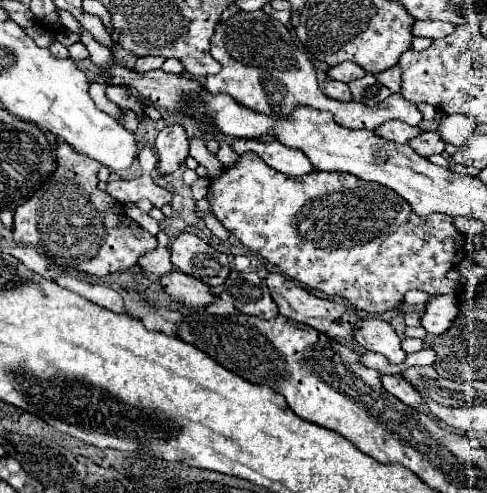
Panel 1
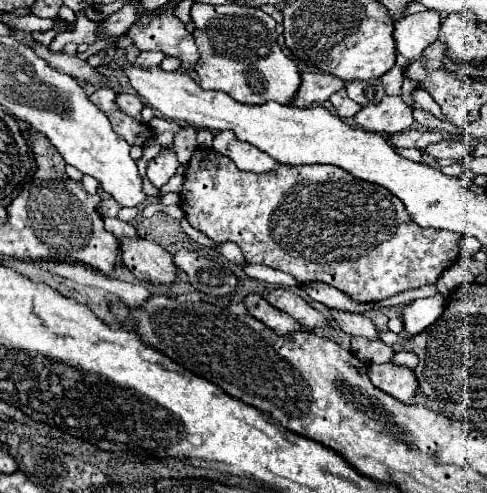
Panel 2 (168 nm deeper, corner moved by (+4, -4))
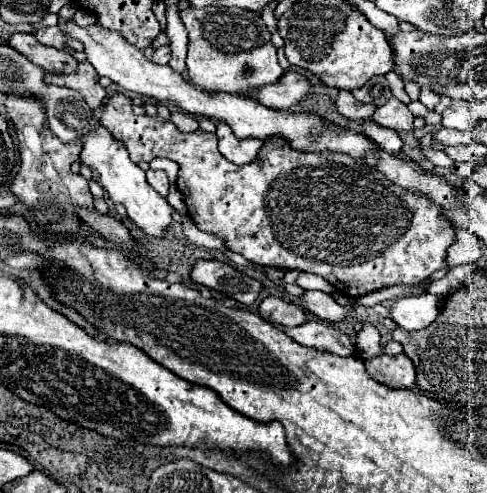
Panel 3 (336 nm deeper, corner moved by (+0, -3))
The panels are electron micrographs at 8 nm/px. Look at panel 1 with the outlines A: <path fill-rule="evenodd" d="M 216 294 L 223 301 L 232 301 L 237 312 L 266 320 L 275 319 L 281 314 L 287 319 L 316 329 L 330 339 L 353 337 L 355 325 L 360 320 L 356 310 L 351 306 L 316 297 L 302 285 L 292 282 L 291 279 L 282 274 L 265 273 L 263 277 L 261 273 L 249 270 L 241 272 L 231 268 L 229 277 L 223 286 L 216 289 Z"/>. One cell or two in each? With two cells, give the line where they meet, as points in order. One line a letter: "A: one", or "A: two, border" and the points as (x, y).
A: two, border (264, 277), (263, 280), (268, 293), (277, 305), (279, 313)

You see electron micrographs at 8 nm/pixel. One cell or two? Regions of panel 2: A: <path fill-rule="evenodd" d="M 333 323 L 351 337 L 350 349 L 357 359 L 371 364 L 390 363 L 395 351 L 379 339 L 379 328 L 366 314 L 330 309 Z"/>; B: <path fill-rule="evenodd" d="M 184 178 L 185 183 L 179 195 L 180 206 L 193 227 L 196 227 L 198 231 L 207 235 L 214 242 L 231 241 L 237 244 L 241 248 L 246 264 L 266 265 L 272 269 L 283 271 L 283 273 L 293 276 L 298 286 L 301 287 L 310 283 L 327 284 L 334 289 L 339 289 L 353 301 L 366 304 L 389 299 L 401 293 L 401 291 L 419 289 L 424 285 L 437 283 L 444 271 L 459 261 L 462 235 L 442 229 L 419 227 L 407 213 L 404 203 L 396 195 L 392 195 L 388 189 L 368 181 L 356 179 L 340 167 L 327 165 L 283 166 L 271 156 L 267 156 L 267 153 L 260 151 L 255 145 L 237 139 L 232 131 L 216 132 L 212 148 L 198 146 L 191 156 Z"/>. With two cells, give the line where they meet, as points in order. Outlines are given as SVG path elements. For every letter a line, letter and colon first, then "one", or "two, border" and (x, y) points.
A: two, border (351, 338), (353, 336), (362, 336), (369, 340), (378, 340)
B: two, border (212, 147), (243, 170), (266, 173), (280, 164)

